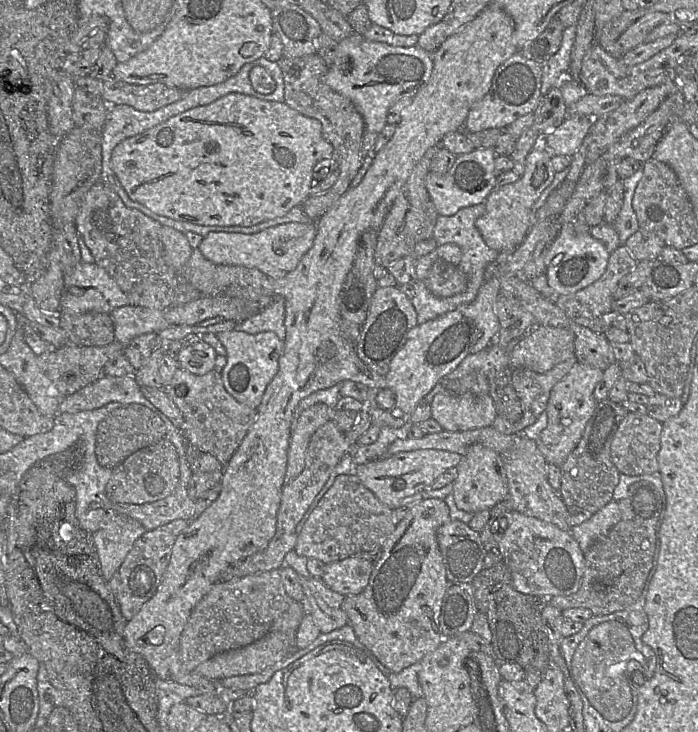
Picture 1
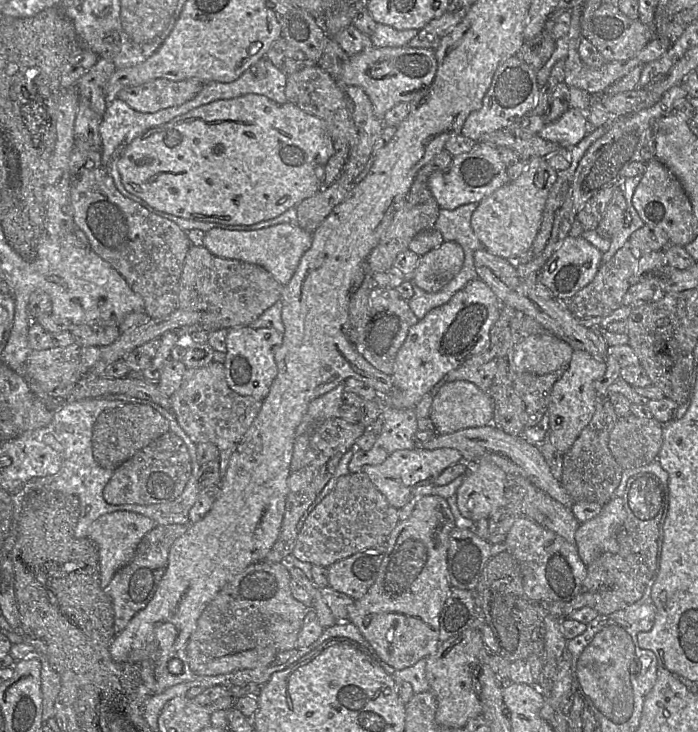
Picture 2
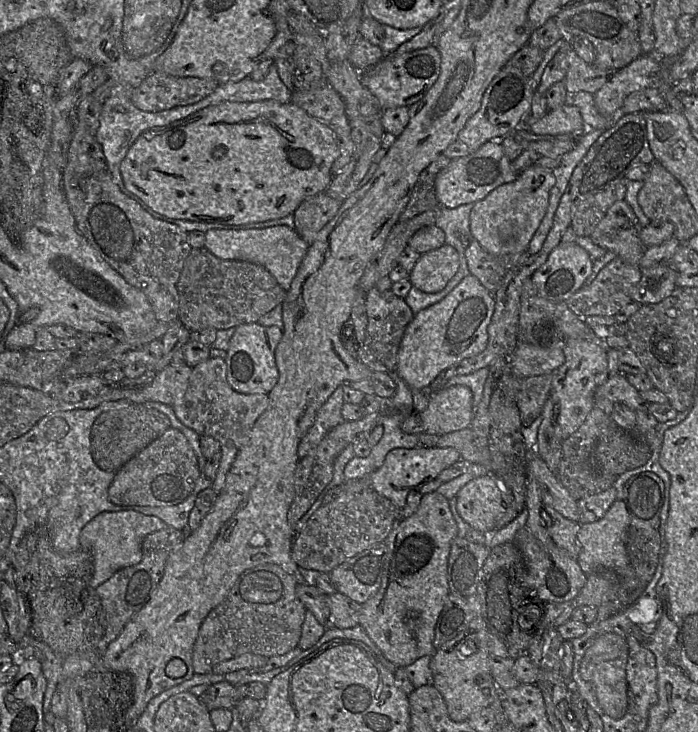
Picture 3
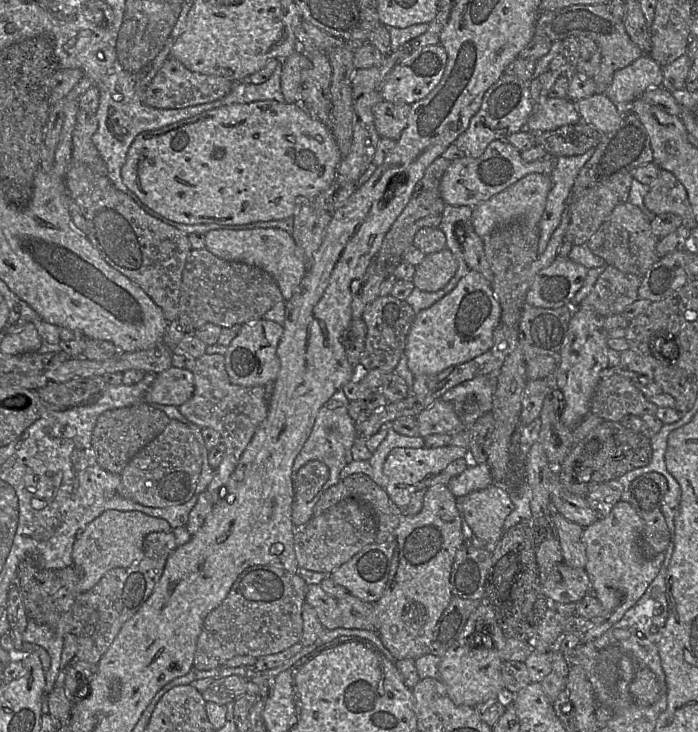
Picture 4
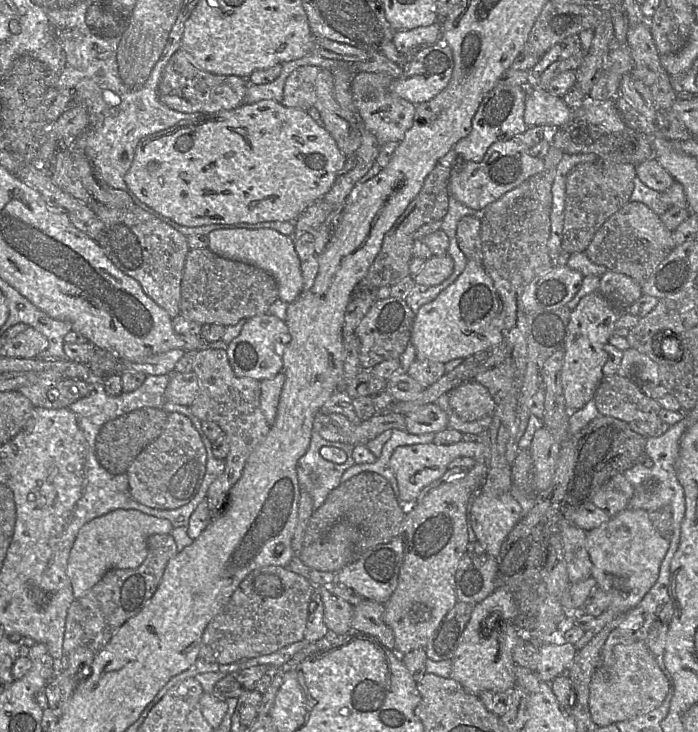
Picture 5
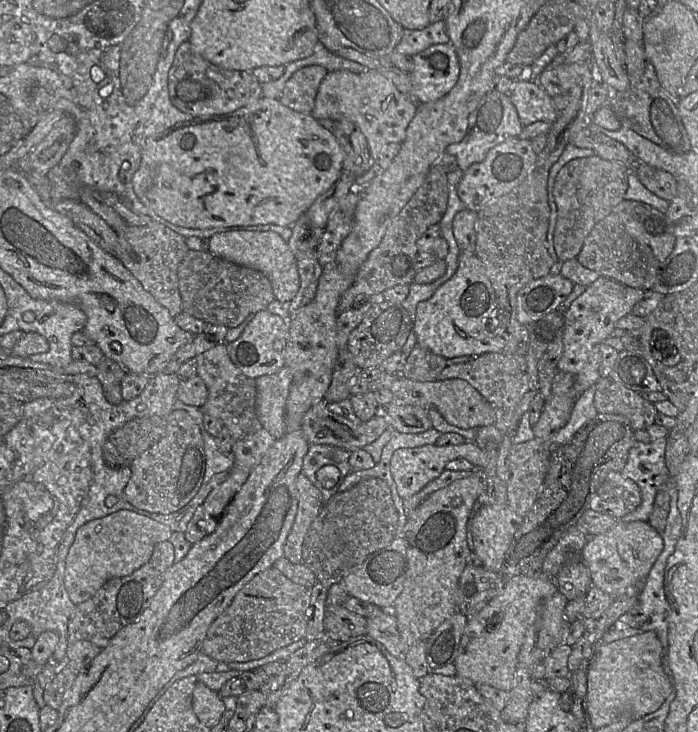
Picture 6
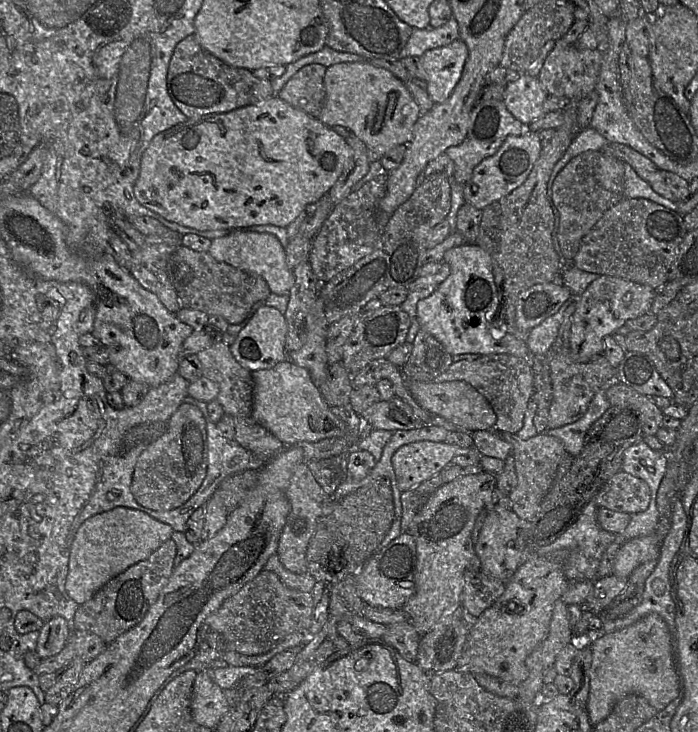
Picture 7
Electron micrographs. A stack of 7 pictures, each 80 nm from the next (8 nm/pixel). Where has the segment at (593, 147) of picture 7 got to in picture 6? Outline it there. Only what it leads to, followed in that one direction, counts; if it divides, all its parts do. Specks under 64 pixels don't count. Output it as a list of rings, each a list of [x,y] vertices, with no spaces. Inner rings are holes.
[[[568,144],[563,151],[562,155],[558,159],[558,161],[553,165],[550,170],[549,178],[548,178],[548,202],[550,206],[550,221],[549,228],[547,234],[547,249],[551,257],[558,261],[557,253],[554,246],[554,232],[557,223],[558,211],[557,206],[554,201],[554,182],[556,176],[561,171],[561,169],[568,164],[571,160],[583,157],[589,157],[596,155],[595,151],[587,148],[579,148],[573,144]]]

